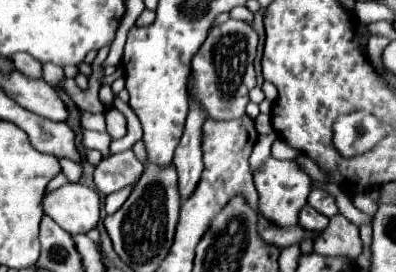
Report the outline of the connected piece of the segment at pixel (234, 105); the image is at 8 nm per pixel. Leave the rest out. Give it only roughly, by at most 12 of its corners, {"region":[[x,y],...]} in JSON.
{"region":[[213,26],[193,56],[207,116],[245,114],[255,86],[257,32]]}

